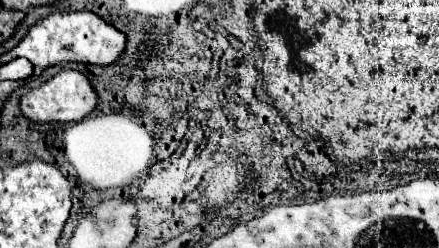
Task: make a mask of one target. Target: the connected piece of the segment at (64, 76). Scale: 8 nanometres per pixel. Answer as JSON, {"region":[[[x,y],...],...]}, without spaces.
{"region":[[[63,68],[51,80],[23,94],[19,108],[23,116],[31,118],[33,122],[71,122],[71,120],[83,120],[95,108],[95,104],[97,104],[97,96],[91,84],[87,82],[87,78],[77,70]]]}

